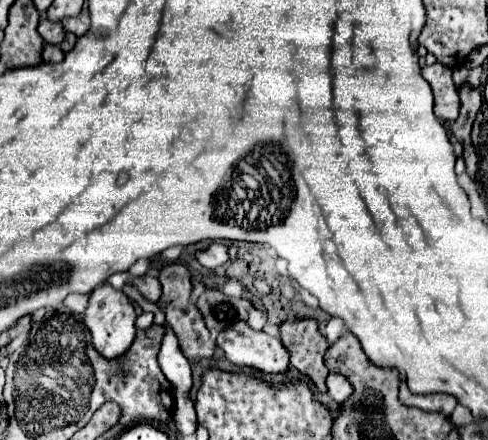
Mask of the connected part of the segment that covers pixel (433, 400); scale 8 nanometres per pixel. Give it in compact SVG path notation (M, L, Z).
M405 381L399 387L399 401L407 407L417 407L423 409L427 413L441 413L445 417L449 417L457 405L457 401L453 401L453 397L443 395L443 393L435 393L435 395L413 395Z

